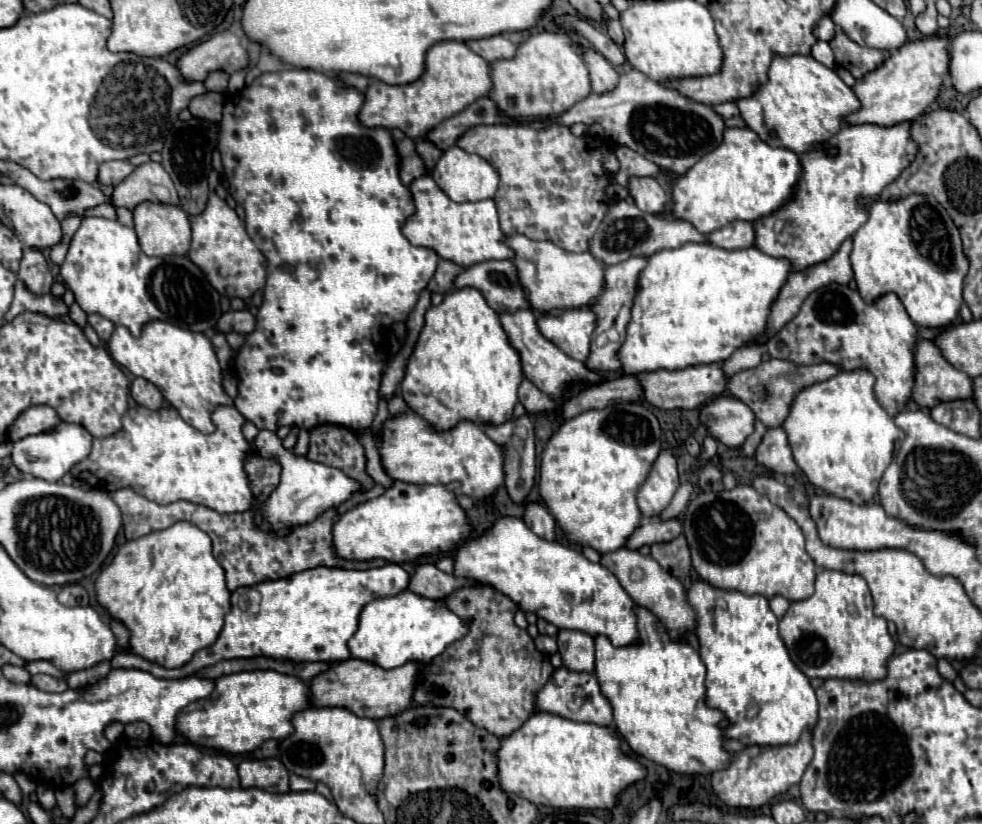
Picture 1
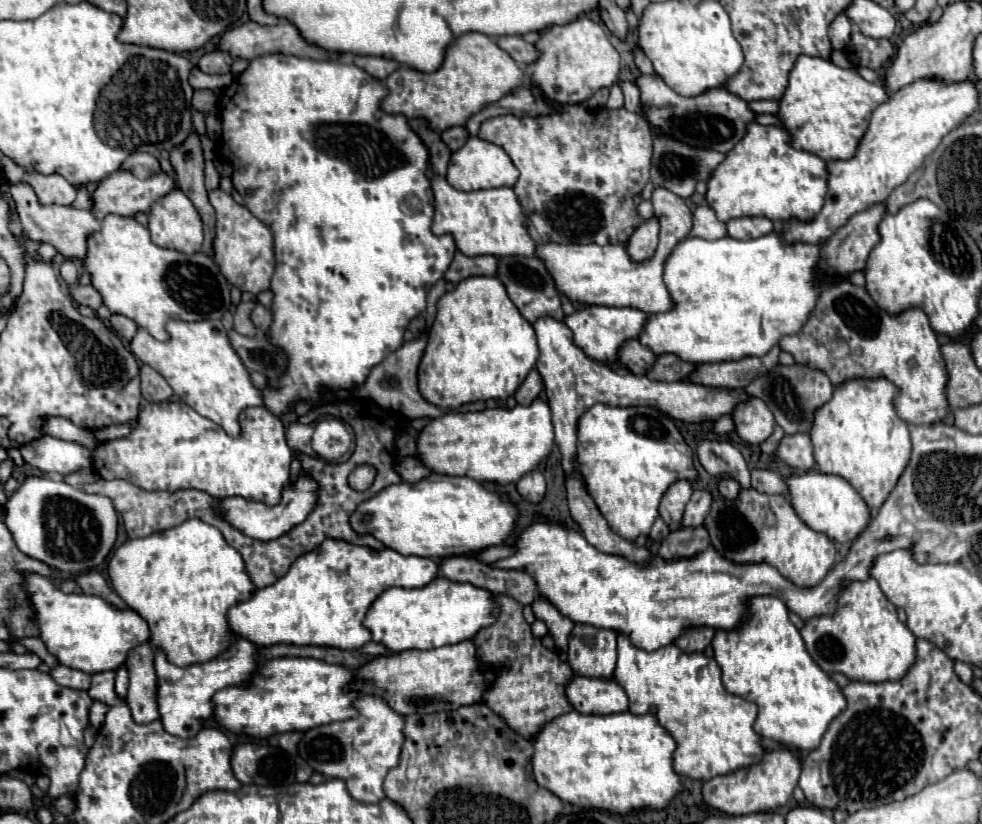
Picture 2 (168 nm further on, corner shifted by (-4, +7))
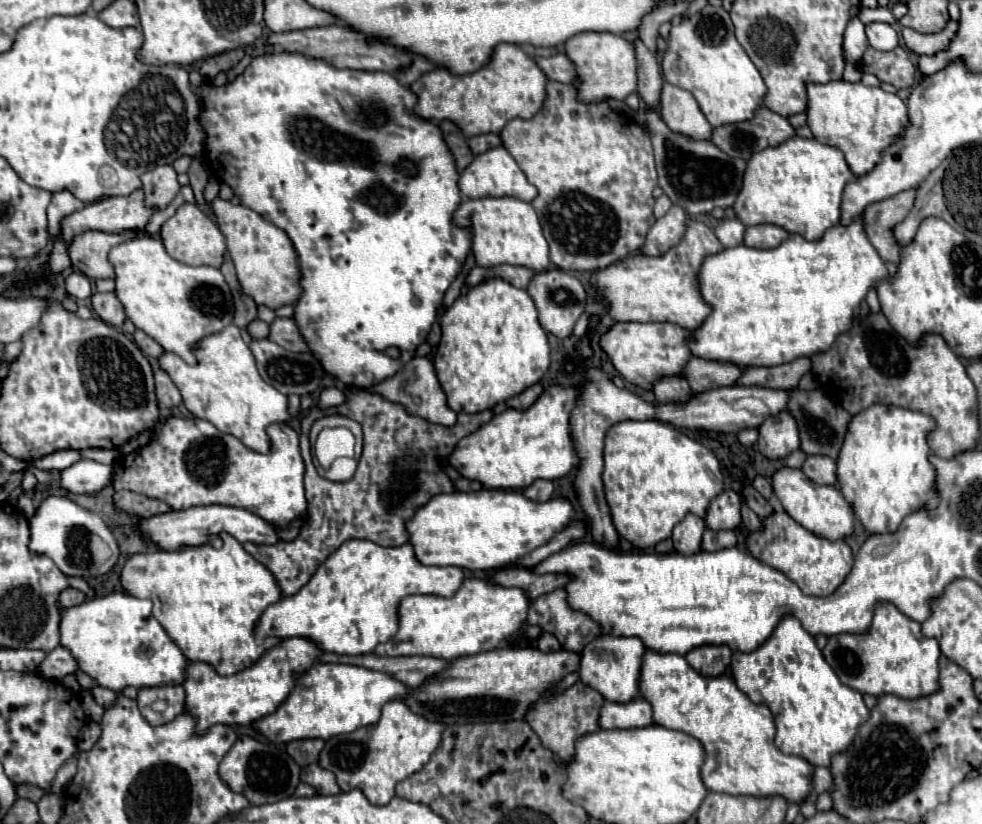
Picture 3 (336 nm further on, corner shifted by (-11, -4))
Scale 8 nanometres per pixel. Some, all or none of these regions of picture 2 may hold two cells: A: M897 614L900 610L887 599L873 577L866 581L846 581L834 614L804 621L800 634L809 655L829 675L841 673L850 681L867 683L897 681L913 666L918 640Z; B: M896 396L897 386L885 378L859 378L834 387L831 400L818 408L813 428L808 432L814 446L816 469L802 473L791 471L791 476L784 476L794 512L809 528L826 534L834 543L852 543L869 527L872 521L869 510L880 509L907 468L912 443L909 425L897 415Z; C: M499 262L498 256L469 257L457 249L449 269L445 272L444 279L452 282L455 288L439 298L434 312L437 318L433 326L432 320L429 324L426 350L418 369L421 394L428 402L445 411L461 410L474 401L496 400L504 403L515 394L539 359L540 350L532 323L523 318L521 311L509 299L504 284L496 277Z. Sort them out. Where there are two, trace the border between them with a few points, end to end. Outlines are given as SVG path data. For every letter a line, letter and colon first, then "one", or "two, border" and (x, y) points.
A: one
B: two, border (816, 469), (825, 473), (840, 475), (870, 508)
C: two, border (495, 276), (471, 275), (461, 279), (455, 285)

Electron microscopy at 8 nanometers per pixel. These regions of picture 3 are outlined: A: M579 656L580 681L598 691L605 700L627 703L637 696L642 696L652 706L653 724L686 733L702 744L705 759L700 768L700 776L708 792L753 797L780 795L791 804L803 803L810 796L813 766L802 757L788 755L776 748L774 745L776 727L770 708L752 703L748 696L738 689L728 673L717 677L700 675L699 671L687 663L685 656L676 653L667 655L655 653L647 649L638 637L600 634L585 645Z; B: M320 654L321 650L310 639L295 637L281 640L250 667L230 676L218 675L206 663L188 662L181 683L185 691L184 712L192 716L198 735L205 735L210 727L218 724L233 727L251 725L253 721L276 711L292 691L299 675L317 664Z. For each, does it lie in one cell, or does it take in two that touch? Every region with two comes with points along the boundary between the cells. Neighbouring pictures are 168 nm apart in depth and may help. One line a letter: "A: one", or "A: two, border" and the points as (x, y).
A: two, border (647, 649), (640, 661), (638, 673), (639, 695)
B: one

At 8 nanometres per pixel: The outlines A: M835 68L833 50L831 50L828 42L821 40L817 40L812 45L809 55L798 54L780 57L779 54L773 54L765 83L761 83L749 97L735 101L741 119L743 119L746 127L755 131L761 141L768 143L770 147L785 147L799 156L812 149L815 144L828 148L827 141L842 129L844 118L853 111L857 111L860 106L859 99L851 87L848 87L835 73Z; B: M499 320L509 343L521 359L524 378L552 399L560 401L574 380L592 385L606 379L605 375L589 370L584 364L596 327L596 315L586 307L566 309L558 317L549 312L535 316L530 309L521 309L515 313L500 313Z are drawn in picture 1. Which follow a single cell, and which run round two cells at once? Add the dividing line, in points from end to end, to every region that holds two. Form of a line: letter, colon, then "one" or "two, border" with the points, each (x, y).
A: two, border (810, 53), (822, 64), (834, 70)
B: two, border (536, 316), (536, 326), (548, 340), (576, 360), (583, 362)

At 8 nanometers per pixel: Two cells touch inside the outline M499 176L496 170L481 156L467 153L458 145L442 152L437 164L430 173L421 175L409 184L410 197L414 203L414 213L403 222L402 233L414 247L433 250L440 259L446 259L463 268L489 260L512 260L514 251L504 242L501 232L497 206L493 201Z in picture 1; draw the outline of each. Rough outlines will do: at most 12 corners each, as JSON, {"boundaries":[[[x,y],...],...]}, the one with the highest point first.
{"boundaries":[[[458,145],[429,173],[456,202],[491,199],[499,176]],[[409,184],[402,233],[463,268],[512,260],[493,198],[452,201]]]}

